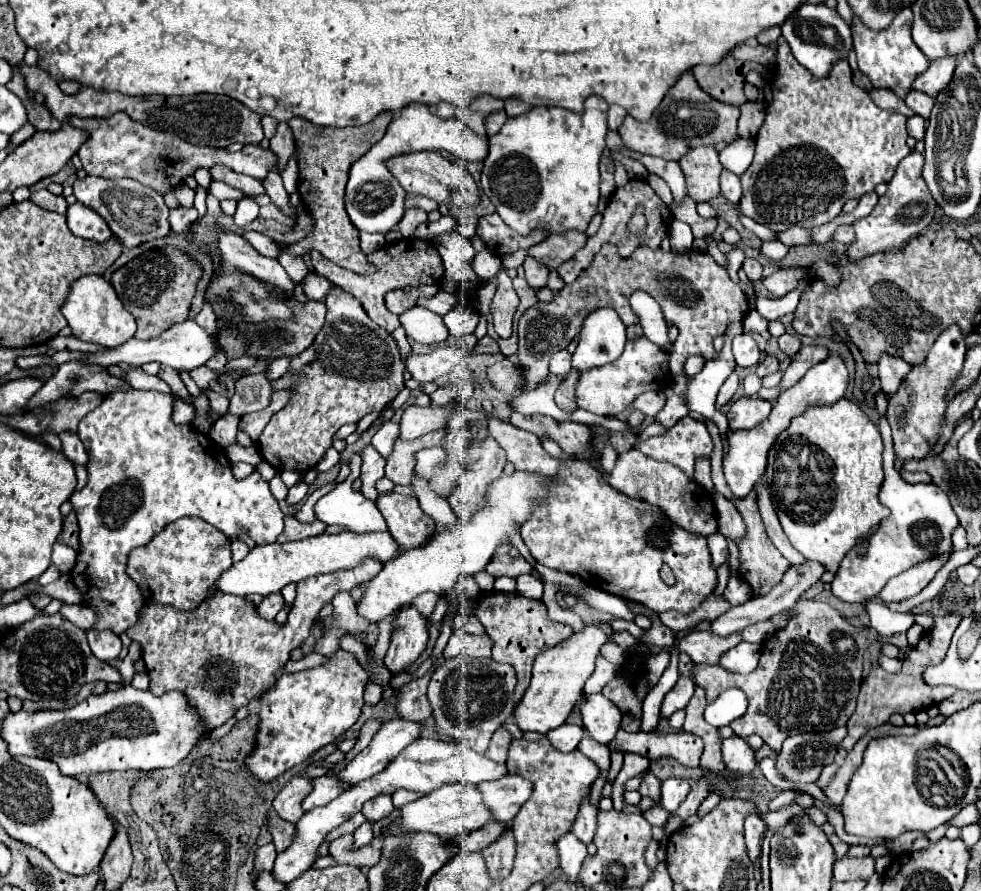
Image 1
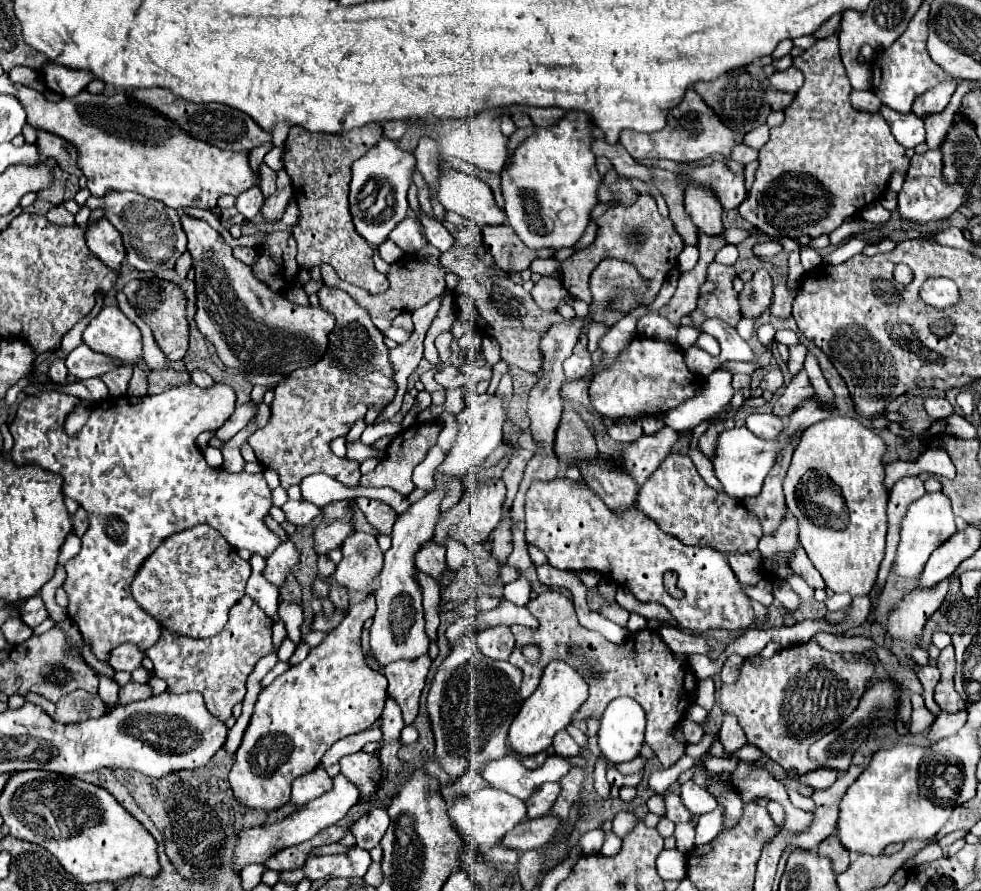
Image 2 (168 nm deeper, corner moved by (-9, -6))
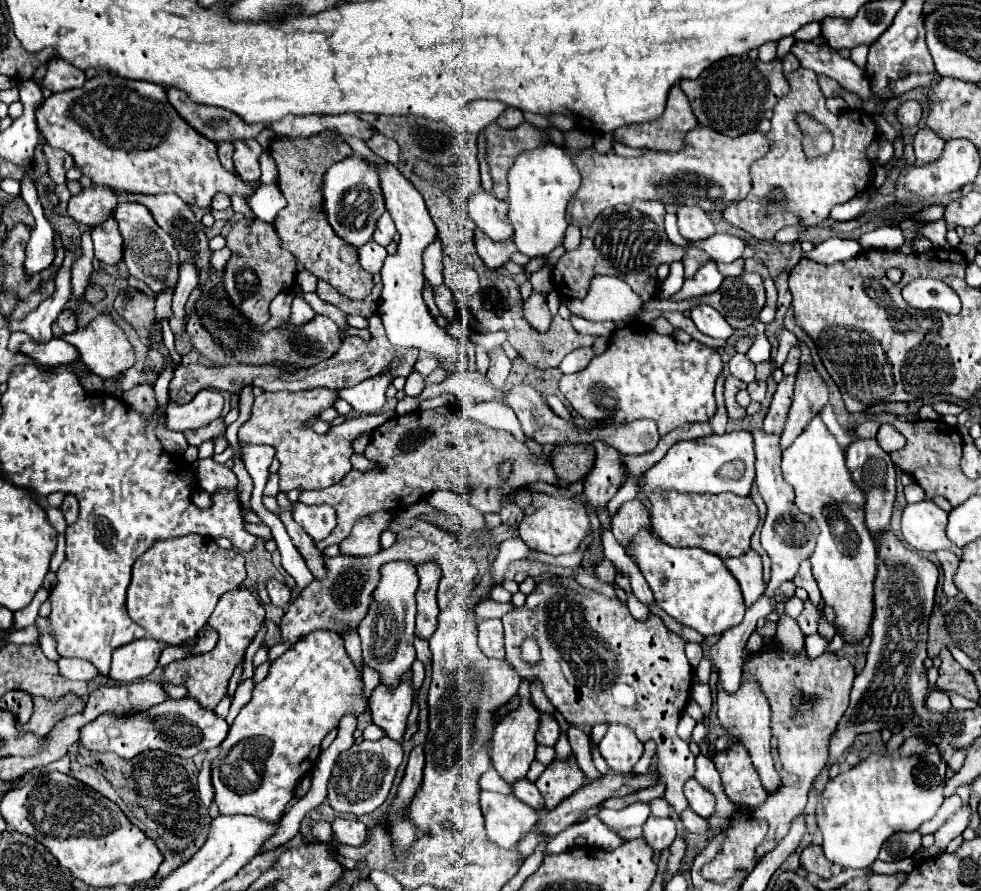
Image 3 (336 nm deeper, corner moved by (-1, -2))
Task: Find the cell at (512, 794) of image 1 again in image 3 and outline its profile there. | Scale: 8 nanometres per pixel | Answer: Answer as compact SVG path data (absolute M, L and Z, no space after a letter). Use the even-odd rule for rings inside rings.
M571 754L567 760L549 764L541 774L541 778L537 780L537 788L545 798L547 810L553 810L561 800L569 798L583 784L585 774L575 762L575 754Z

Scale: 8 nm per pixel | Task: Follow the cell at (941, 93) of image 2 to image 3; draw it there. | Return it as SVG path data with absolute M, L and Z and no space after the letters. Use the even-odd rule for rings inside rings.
M907 100L895 110L895 116L897 116L897 122L903 128L917 126L921 122L921 118L923 118L923 104L915 102L915 100Z

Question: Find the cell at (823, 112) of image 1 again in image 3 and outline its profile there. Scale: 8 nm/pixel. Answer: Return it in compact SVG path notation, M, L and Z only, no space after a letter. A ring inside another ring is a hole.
M799 66L797 72L791 72L785 80L789 82L789 92L773 108L771 130L767 132L773 148L769 150L769 156L751 166L753 188L747 198L737 204L729 204L723 210L727 224L749 232L757 240L773 240L783 226L791 224L815 226L829 216L833 206L845 204L853 196L869 190L871 162L865 156L865 148L877 138L873 118L863 110L831 114L825 106L825 96L819 90L817 74L809 68ZM801 110L831 130L835 146L829 154L815 160L805 158L801 148L801 130L795 120Z

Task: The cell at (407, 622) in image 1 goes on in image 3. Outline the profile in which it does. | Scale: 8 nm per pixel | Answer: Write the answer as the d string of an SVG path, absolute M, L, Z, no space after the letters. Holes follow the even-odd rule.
M401 682L393 692L379 684L369 698L371 722L377 724L391 740L401 740L411 706L413 706L411 682Z

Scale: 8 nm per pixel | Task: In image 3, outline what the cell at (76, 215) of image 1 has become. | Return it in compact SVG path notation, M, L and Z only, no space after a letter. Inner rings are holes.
M113 218L95 226L91 236L93 236L93 244L95 244L95 258L101 264L115 266L119 260L123 260L123 238L121 238L121 232Z

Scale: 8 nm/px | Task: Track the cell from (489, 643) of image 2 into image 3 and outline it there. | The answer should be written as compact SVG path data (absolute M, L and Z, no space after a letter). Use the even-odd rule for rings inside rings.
M481 620L477 628L479 648L489 658L505 658L503 648L503 624L501 620Z

